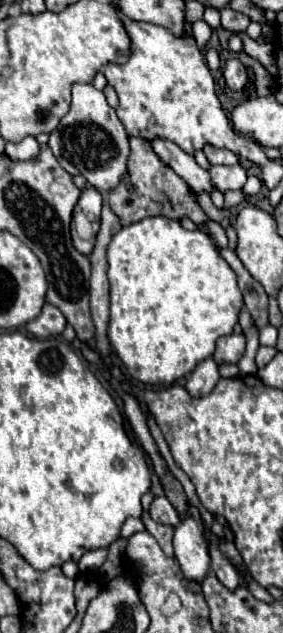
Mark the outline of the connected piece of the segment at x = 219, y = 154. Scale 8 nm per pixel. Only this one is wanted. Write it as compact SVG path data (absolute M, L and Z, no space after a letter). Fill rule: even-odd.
M206 144L202 150L204 150L204 154L206 154L206 158L208 158L210 164L238 164L236 154L230 152L230 150L216 148L212 144Z

